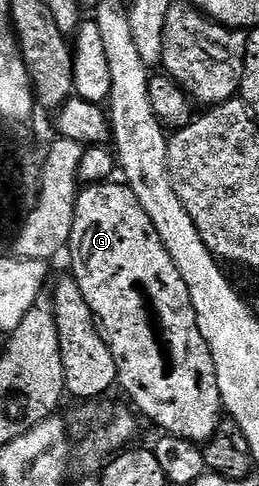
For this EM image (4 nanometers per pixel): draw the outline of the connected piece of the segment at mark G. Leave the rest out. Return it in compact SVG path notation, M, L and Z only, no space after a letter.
M108 180L80 189L69 239L70 273L107 339L117 364L118 385L123 385L134 409L160 426L163 434L206 444L224 413L209 344L197 328L189 288L157 236L153 220L145 216L131 189L117 183Z

